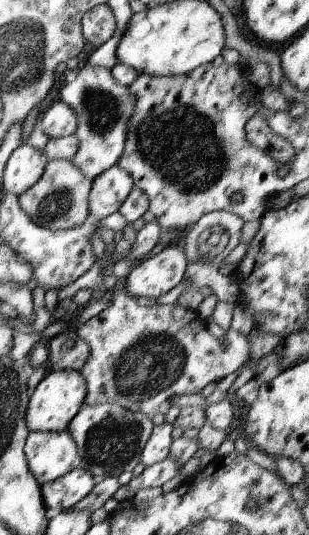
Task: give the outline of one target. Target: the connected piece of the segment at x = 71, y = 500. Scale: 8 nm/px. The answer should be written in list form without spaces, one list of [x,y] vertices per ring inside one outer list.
[[[76,467],[64,476],[40,486],[47,516],[71,509],[87,494],[91,493],[95,482],[87,470]]]

